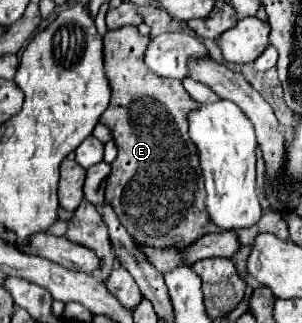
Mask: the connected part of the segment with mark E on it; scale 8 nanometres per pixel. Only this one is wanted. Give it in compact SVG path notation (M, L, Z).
M123 27L117 31L107 31L105 45L105 75L111 87L111 103L101 115L101 123L111 129L113 141L119 149L117 159L111 163L113 171L107 177L105 199L117 213L121 225L137 243L149 247L179 247L183 249L203 233L217 233L219 227L209 223L205 209L205 185L203 173L199 167L197 147L187 135L187 113L197 107L197 101L189 97L179 79L167 79L151 73L143 63L143 51L149 43L149 37L139 35L137 27Z

